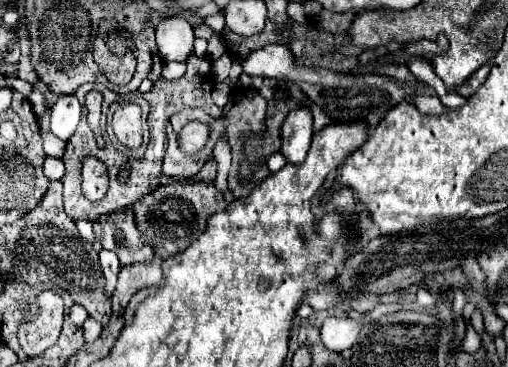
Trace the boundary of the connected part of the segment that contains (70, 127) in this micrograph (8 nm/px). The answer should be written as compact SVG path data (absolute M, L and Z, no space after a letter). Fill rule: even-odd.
M75 94L61 96L51 108L51 132L61 140L69 140L81 120L81 104Z

